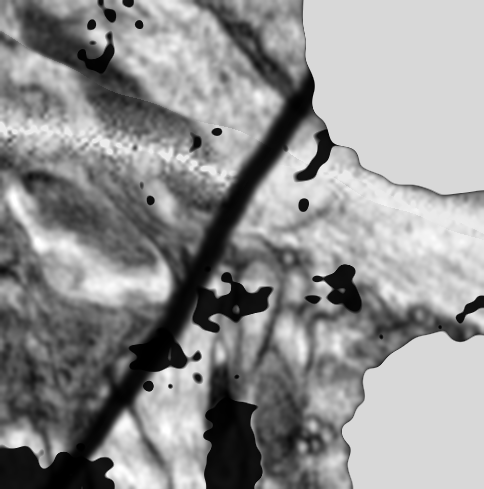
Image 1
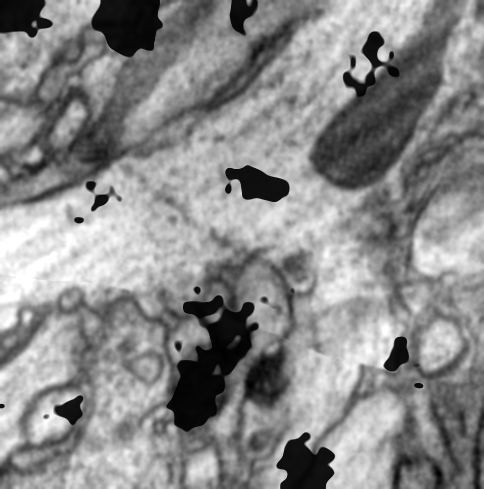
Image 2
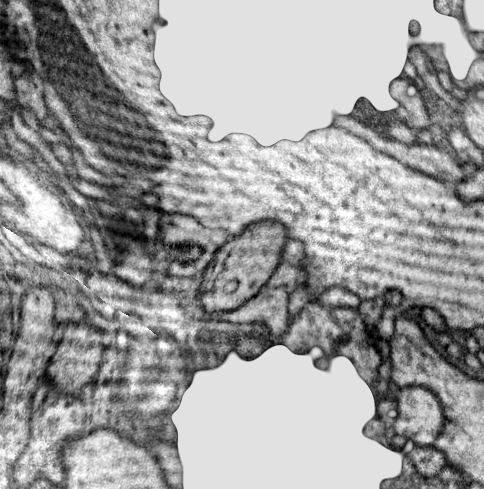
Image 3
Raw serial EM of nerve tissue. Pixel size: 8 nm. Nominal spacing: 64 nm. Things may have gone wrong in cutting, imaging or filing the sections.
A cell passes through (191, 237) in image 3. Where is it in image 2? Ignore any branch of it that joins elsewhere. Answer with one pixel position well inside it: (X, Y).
(296, 271)

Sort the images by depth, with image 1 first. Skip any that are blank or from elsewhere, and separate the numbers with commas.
1, 2, 3

